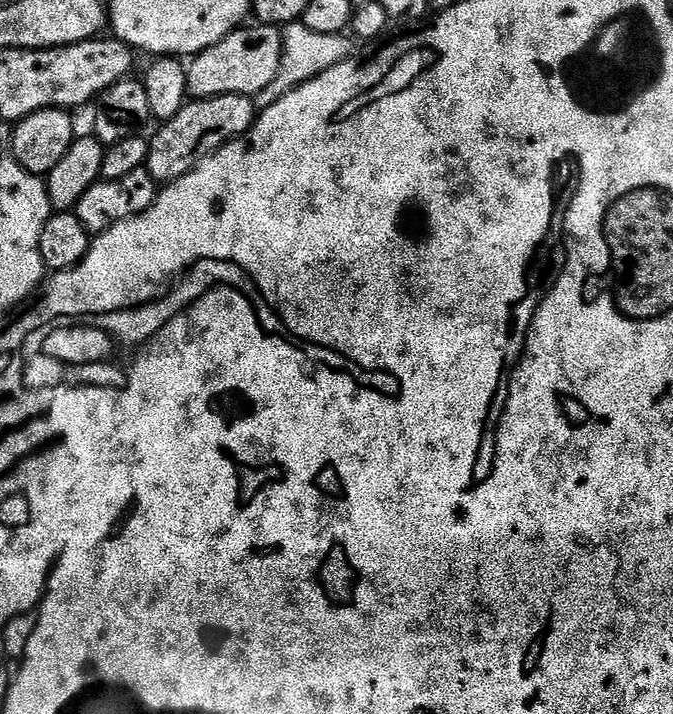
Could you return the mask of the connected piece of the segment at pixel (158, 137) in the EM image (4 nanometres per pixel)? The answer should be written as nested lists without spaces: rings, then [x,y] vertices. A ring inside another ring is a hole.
[[[211,96],[205,100],[193,99],[185,103],[174,118],[163,121],[148,140],[147,170],[158,182],[182,178],[196,166],[200,157],[209,149],[221,148],[236,137],[251,130],[256,122],[258,109],[250,96]]]

